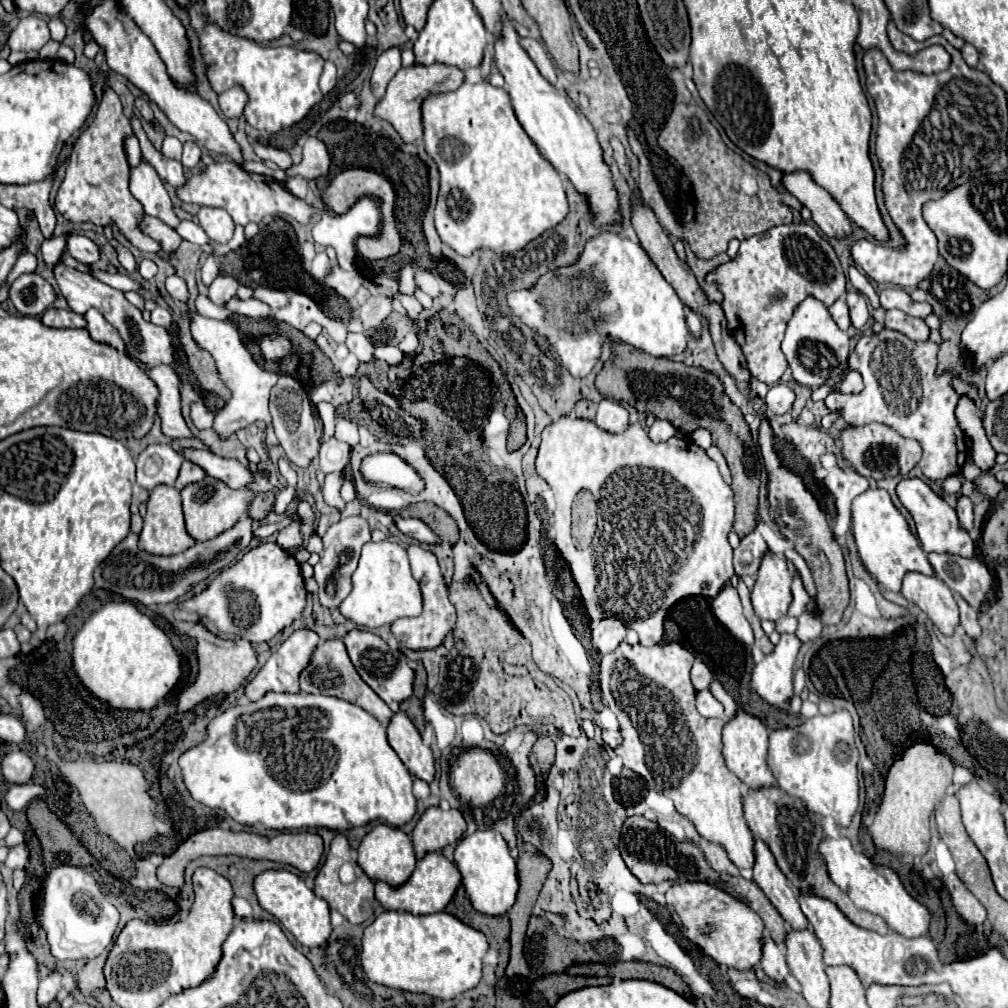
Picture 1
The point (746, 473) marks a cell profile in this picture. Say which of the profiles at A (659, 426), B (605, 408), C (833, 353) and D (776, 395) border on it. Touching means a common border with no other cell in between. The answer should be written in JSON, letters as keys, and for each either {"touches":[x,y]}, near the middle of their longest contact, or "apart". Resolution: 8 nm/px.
{"A":{"touches":[669,422]},"B":{"touches":[617,400]},"C":"apart","D":"apart"}

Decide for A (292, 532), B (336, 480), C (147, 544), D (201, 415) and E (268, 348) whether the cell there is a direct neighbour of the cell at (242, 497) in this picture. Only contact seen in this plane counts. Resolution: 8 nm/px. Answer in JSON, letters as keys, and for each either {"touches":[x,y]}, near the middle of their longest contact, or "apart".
{"A":"apart","B":"apart","C":{"touches":[184,518]},"D":"apart","E":"apart"}

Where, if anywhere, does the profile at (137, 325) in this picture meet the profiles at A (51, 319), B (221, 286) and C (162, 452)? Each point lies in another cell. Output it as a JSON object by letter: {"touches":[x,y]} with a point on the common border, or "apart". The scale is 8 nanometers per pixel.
{"A":{"touches":[76,312]},"B":"apart","C":"apart"}

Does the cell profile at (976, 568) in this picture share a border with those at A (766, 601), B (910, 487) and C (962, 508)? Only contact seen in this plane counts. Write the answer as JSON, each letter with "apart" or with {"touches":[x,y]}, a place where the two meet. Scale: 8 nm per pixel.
{"A":"apart","B":{"touches":[952,554]},"C":"apart"}

